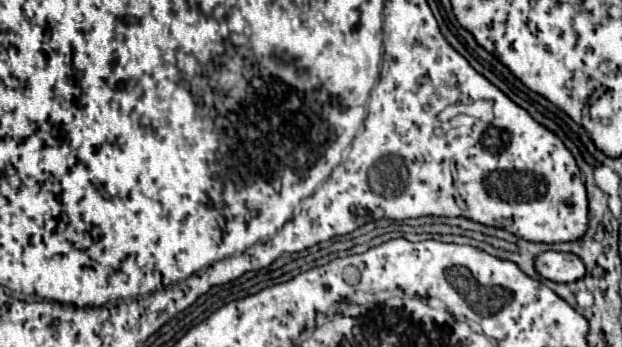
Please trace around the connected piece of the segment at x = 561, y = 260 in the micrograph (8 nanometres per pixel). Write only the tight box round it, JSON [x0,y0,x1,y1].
[535,251,585,283]

